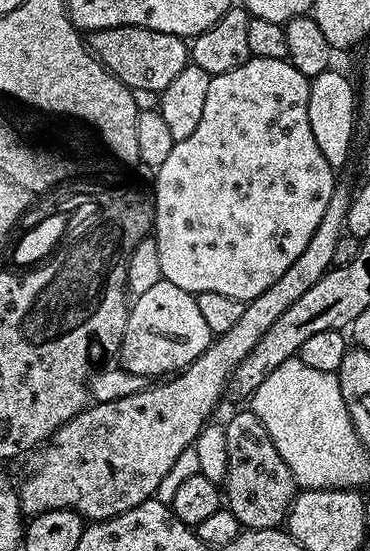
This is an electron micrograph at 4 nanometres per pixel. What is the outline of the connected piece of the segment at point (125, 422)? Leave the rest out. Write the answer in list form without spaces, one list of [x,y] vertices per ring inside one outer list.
[[[343,183],[336,184],[333,191],[333,199],[329,199],[329,207],[325,207],[325,215],[321,215],[321,223],[317,223],[317,231],[313,231],[313,239],[309,239],[308,245],[305,247],[305,251],[301,251],[301,255],[297,255],[297,259],[289,267],[289,271],[285,271],[285,275],[281,275],[281,279],[277,279],[277,283],[273,283],[273,287],[268,287],[267,290],[261,291],[261,295],[257,295],[257,299],[247,302],[245,312],[241,314],[241,319],[237,322],[230,331],[218,334],[212,340],[211,345],[198,357],[192,365],[187,366],[186,369],[174,374],[170,379],[160,380],[158,383],[148,384],[146,389],[137,391],[133,395],[125,395],[125,399],[117,399],[113,403],[95,403],[90,407],[78,413],[73,419],[69,419],[69,423],[65,423],[59,428],[56,433],[47,438],[45,444],[38,450],[39,458],[35,461],[35,466],[31,469],[31,474],[23,481],[23,486],[18,486],[17,492],[20,501],[20,507],[24,514],[34,515],[36,513],[44,513],[45,511],[53,511],[54,509],[73,509],[80,517],[86,519],[88,522],[94,523],[96,521],[107,521],[111,517],[121,515],[125,511],[129,511],[133,507],[137,507],[141,503],[152,500],[154,498],[157,487],[161,485],[161,479],[165,479],[165,475],[169,473],[169,467],[173,467],[173,463],[177,461],[177,455],[181,455],[181,451],[192,448],[194,446],[197,435],[202,431],[203,426],[208,424],[211,412],[219,405],[219,396],[223,391],[228,388],[229,382],[232,377],[232,373],[235,368],[245,359],[251,352],[253,347],[257,346],[258,341],[265,331],[272,327],[281,315],[285,314],[285,311],[289,309],[301,297],[305,294],[305,291],[309,290],[309,287],[313,287],[315,283],[322,276],[326,275],[327,271],[333,266],[333,251],[337,248],[337,239],[341,239],[345,236],[345,226],[347,223],[347,212],[349,211],[349,203],[351,202],[352,190],[346,189]]]

